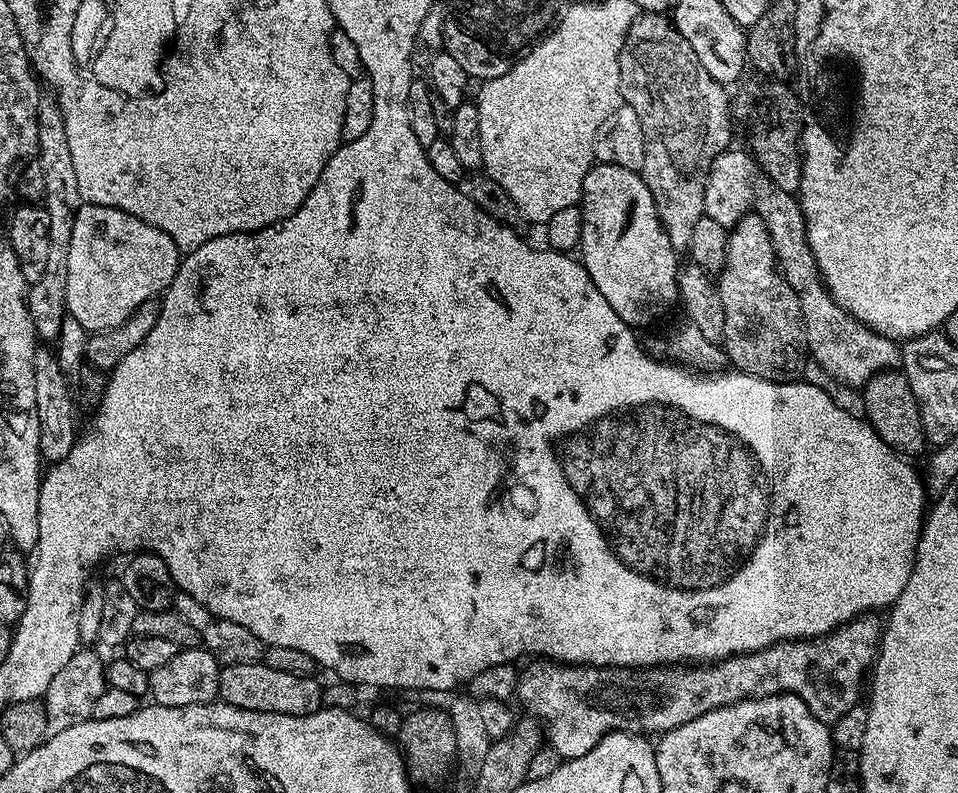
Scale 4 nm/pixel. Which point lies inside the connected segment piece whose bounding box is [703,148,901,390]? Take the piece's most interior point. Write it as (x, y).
(846, 350)

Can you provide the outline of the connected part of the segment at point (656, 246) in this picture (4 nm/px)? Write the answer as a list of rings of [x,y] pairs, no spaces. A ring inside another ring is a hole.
[[[593,163],[582,182],[578,207],[582,214],[582,238],[578,259],[594,282],[594,286],[598,286],[602,298],[610,302],[614,314],[618,314],[618,318],[622,318],[622,322],[629,324],[633,330],[640,330],[643,324],[654,323],[671,304],[675,305],[678,300],[676,290],[678,250],[670,242],[658,218],[654,198],[646,186],[643,175],[634,170],[626,170],[622,166]]]

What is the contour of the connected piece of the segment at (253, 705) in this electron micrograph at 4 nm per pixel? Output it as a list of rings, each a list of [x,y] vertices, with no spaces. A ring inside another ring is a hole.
[[[266,663],[226,664],[220,669],[219,699],[242,710],[305,716],[314,714],[324,703],[324,688],[315,675],[299,676],[274,670]]]

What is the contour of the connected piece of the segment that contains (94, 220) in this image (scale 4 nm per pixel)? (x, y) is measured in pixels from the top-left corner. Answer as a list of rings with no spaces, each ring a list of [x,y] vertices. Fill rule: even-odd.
[[[81,203],[78,214],[74,218],[74,231],[70,234],[70,254],[66,258],[67,315],[78,318],[78,322],[82,322],[82,326],[90,334],[94,332],[105,332],[114,326],[122,326],[122,322],[126,322],[126,318],[130,318],[130,314],[134,314],[134,310],[138,310],[138,306],[142,306],[142,302],[159,297],[164,289],[170,286],[170,282],[180,270],[181,259],[182,253],[180,247],[174,242],[174,238],[170,238],[170,234],[166,234],[162,230],[158,230],[154,226],[142,222],[142,218],[138,218],[134,214],[128,214],[126,210],[118,210],[114,206],[98,206],[97,204]]]

